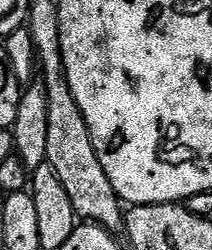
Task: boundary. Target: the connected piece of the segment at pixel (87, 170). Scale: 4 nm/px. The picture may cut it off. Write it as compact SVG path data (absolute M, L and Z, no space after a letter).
M77 125L69 139L59 139L58 134L52 133L46 141L47 166L58 173L66 193L70 193L70 201L74 205L77 216L88 221L97 221L101 226L116 229L121 226L122 200L117 195L114 185L106 177L104 166L100 163L100 156L96 154L92 138L88 136L88 129Z

